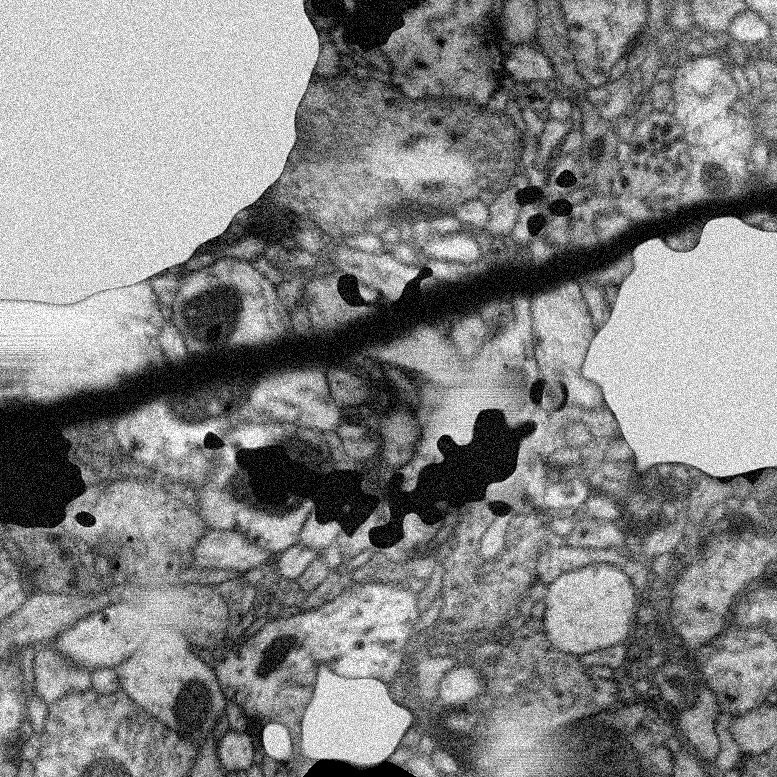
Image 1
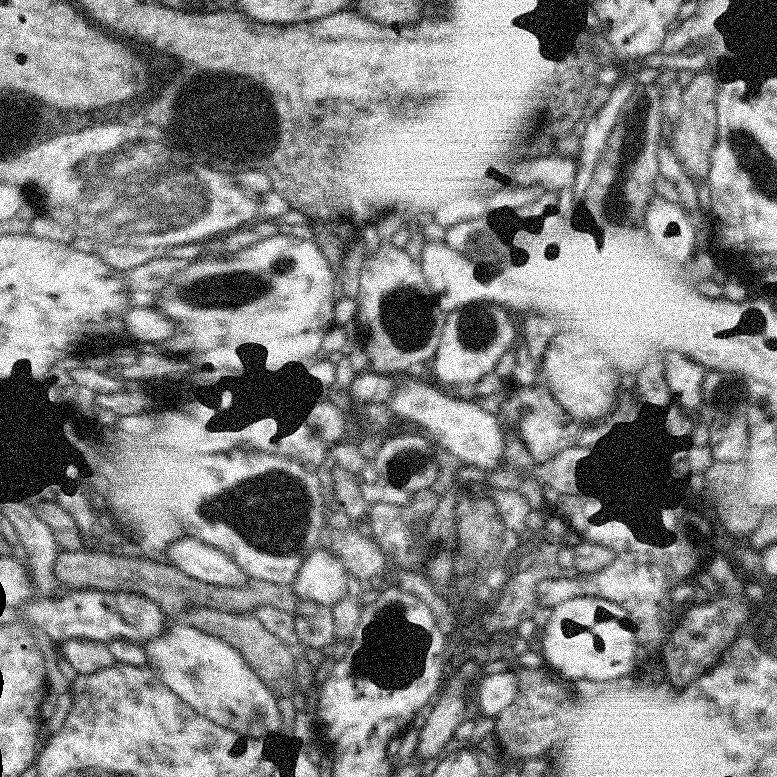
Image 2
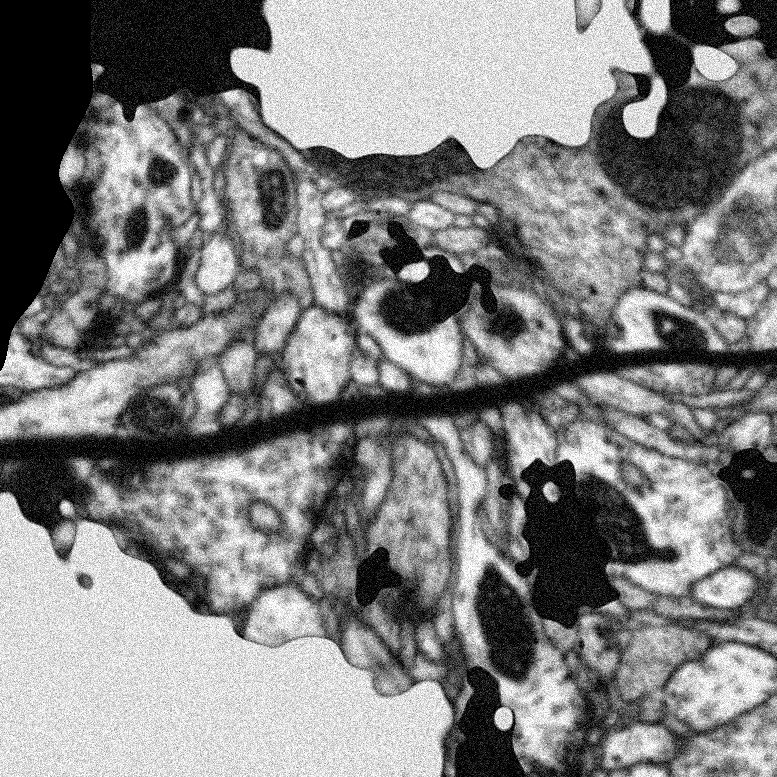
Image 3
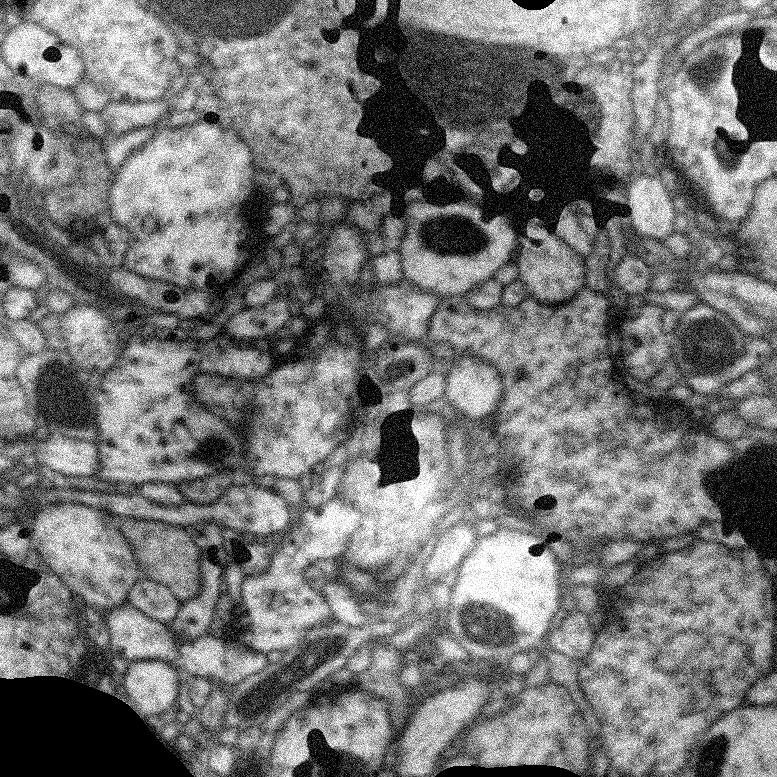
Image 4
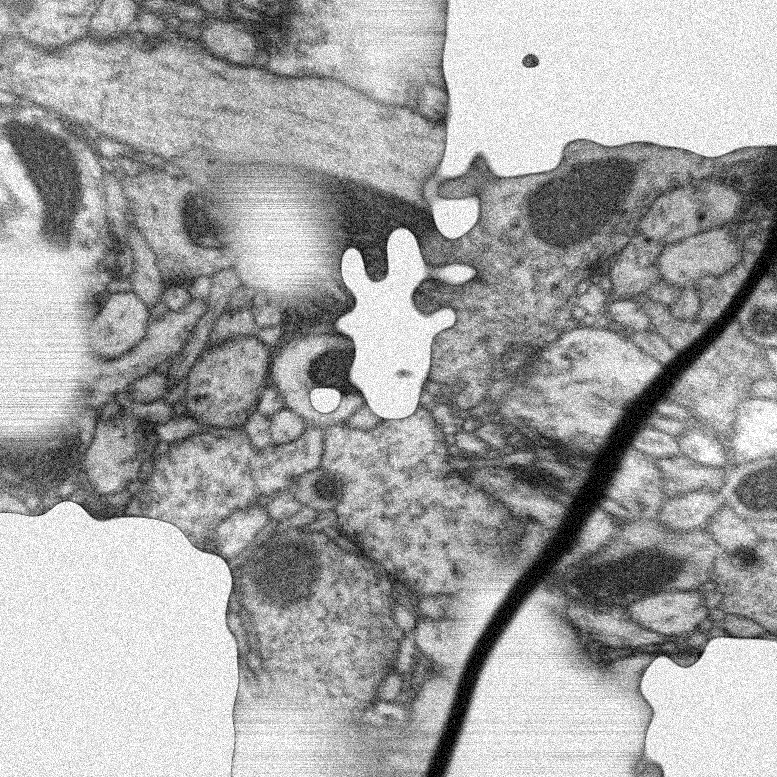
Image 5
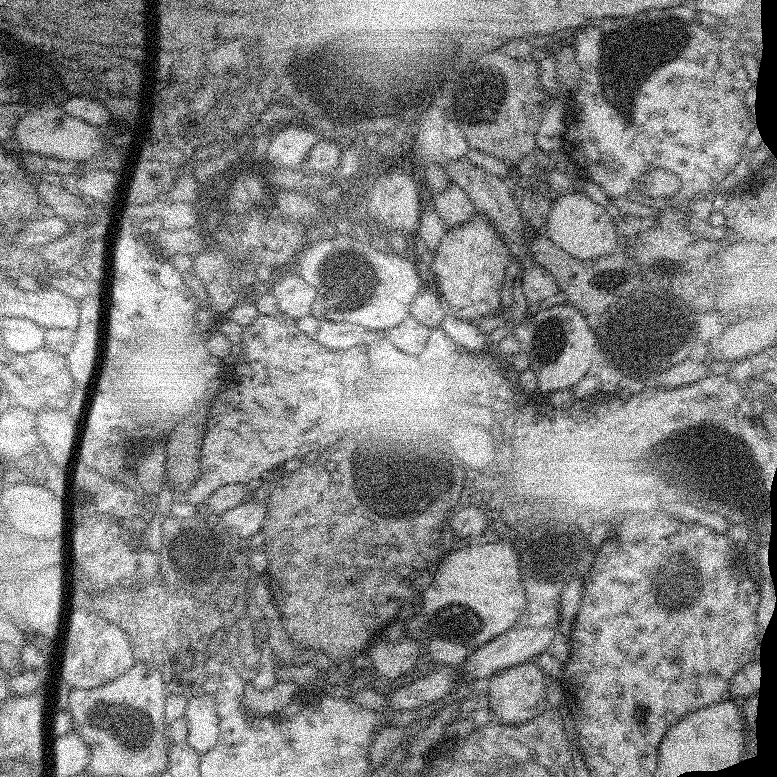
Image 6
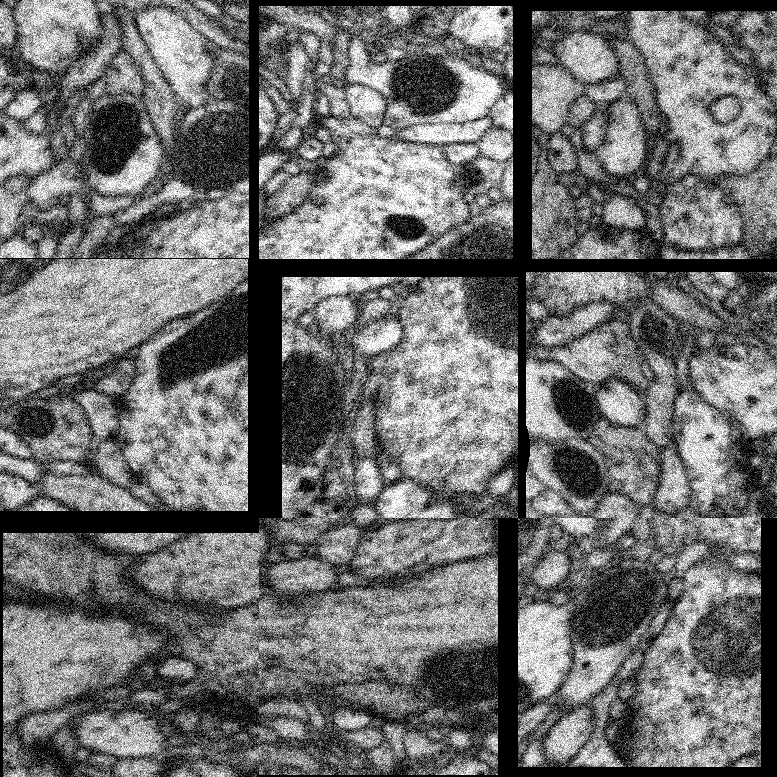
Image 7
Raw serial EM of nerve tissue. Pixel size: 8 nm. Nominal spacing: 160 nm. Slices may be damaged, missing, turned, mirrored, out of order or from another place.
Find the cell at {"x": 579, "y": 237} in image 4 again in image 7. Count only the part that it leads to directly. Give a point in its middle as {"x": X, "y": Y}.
{"x": 14, "y": 492}

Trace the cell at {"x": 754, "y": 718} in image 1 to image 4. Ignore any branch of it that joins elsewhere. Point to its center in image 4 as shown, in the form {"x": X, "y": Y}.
{"x": 773, "y": 689}

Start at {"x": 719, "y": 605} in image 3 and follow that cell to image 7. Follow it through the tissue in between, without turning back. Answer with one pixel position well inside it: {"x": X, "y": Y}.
{"x": 589, "y": 59}

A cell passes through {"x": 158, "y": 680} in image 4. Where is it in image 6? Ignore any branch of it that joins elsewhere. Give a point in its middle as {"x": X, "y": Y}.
{"x": 68, "y": 756}

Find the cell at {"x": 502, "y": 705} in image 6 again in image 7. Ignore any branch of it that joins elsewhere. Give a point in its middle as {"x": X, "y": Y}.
{"x": 572, "y": 733}

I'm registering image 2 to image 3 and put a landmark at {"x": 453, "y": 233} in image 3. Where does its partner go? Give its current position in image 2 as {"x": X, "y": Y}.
{"x": 438, "y": 235}

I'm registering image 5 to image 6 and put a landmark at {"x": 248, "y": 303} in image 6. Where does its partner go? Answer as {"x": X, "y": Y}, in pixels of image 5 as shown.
{"x": 447, "y": 398}

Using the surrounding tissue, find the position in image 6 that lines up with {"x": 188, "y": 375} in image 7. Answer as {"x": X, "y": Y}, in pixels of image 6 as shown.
{"x": 638, "y": 64}

